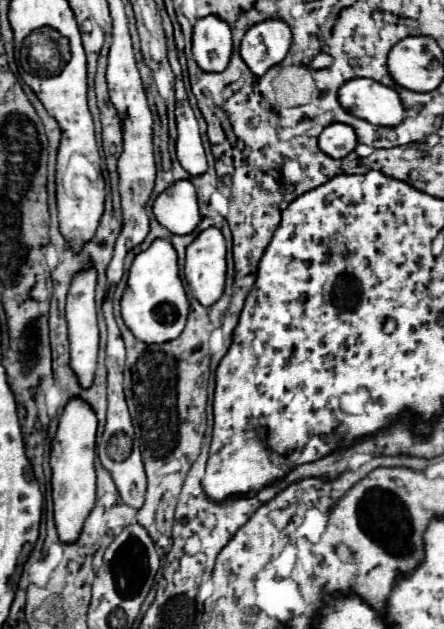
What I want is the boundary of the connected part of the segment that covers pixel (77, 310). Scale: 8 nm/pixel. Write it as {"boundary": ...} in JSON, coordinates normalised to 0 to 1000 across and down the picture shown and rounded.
{"boundary":[[[187,426],[164,436],[160,458],[151,464],[151,515],[155,515],[155,544],[160,544],[160,585],[173,595],[187,617],[200,617],[218,585],[218,556],[223,556],[223,525],[218,525],[218,493],[214,493],[214,452],[218,429]]]}

